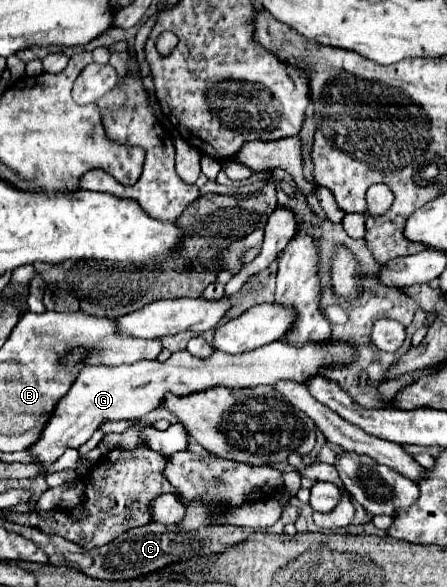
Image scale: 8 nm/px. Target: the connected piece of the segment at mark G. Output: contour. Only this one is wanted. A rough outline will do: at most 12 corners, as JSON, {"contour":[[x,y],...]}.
{"contour":[[275,341],[205,359],[85,367],[57,403],[41,465],[101,423],[141,419],[169,393],[305,383],[355,345]]}

